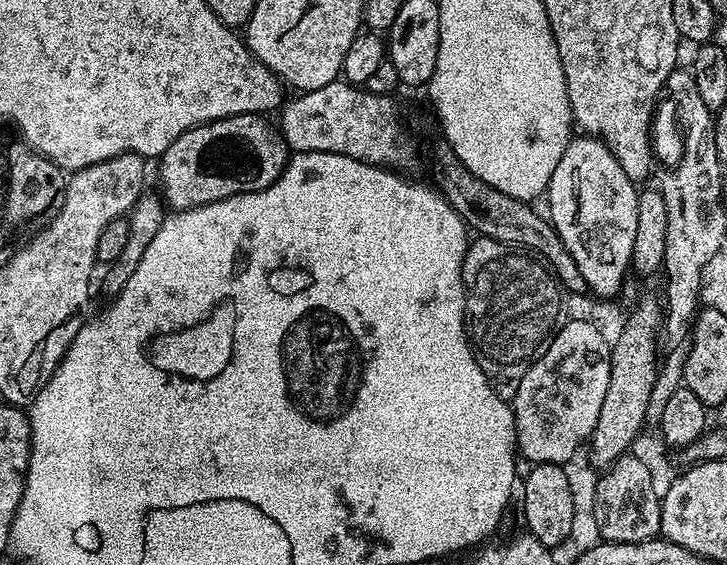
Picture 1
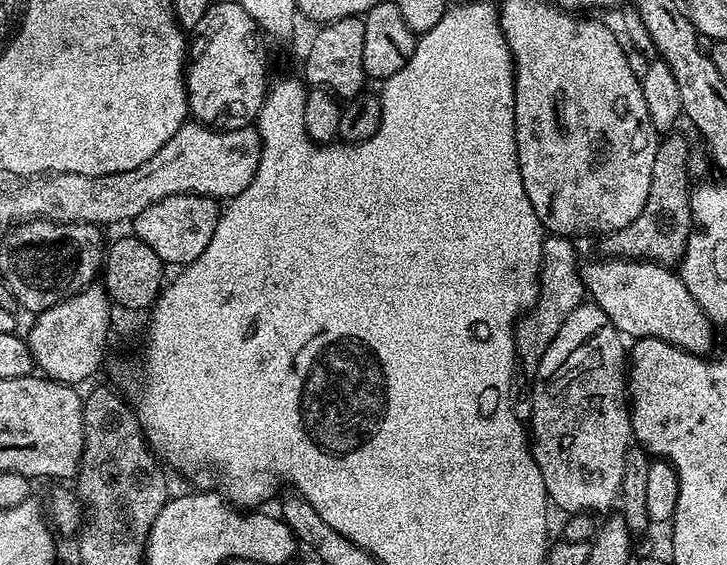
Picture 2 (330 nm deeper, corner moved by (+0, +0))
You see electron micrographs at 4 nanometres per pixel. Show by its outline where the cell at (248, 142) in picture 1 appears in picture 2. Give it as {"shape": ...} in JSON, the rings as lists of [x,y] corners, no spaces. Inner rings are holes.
{"shape":[[[171,196],[154,206],[146,206],[146,210],[136,216],[134,234],[146,242],[165,265],[189,264],[206,250],[206,246],[210,246],[210,238],[214,238],[214,226],[218,226],[222,211],[221,205],[216,204],[219,203],[210,196]]]}

